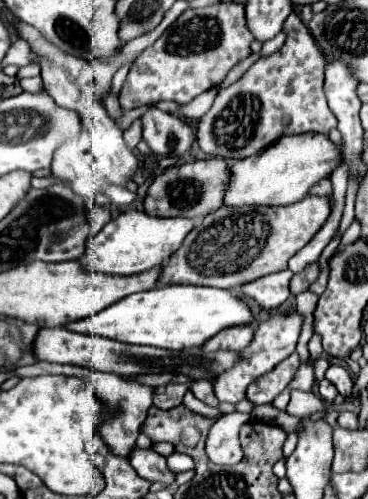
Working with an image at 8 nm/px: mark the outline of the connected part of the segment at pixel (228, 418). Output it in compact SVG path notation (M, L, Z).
M246 413L222 415L208 431L206 437L206 455L212 463L218 465L236 465L242 459L242 447L238 441L238 431L244 423L250 421Z

